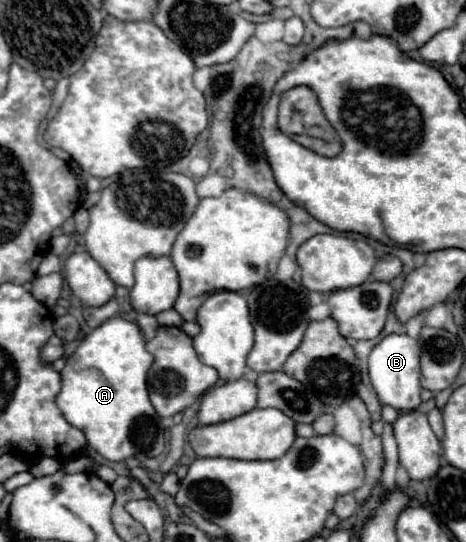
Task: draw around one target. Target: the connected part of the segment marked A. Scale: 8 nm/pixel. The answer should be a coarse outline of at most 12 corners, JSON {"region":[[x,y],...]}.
{"region":[[137,323],[65,361],[57,407],[109,461],[165,447]]}

